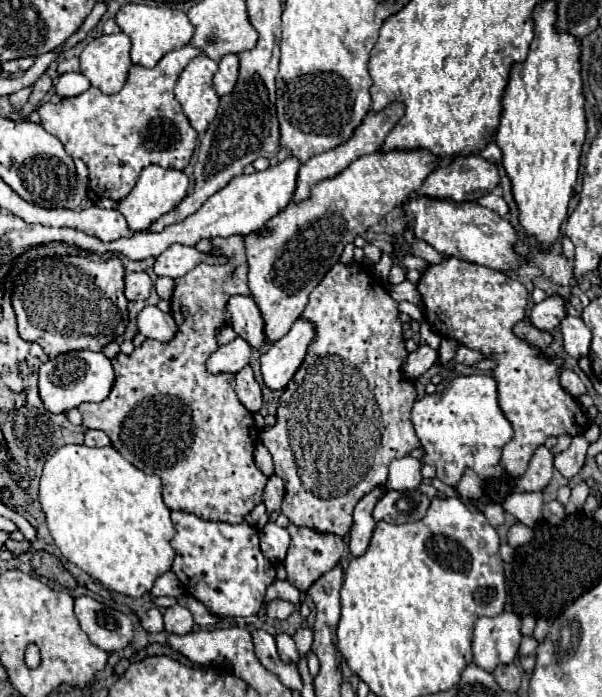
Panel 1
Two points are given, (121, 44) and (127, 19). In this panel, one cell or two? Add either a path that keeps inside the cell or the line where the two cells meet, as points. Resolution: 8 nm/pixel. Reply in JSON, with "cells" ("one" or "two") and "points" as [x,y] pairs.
{"cells":"two","points":[[121,31],[124,32],[124,34],[127,34],[130,37],[130,40],[132,41],[132,49],[130,50],[130,56],[133,64]]}

